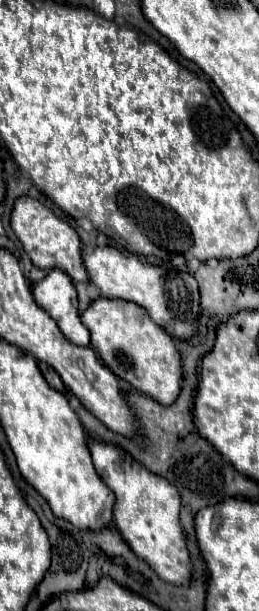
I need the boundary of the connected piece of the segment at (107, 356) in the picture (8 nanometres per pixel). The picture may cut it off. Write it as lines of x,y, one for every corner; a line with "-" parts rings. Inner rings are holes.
95,299
83,311
81,321
91,333
91,347
119,379
163,405
171,405
177,399
181,383
177,345
159,325
149,319
143,307
123,299

